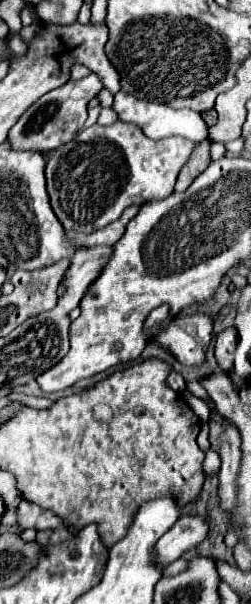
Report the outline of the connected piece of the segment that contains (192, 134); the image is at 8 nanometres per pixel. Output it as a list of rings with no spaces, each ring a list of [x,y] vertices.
[[[118,92],[114,96],[114,106],[112,106],[118,114],[118,118],[122,122],[132,122],[132,124],[138,124],[146,136],[150,138],[168,138],[168,136],[182,136],[182,138],[188,138],[188,140],[194,140],[194,142],[202,142],[204,138],[208,138],[208,126],[206,122],[202,120],[202,116],[194,110],[188,110],[188,108],[170,108],[166,104],[156,104],[156,102],[146,102],[146,100],[138,100],[136,96],[130,96],[130,94],[124,94],[124,92]]]

